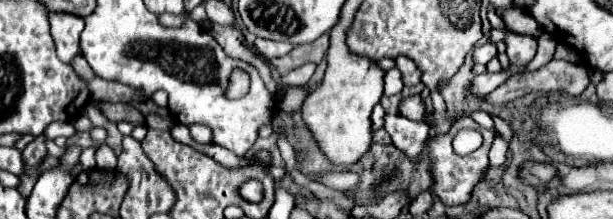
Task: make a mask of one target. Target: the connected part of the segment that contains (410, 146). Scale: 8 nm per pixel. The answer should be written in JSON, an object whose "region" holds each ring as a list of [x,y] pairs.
{"region":[[[399,114],[385,115],[385,130],[391,134],[391,140],[409,160],[415,164],[421,162],[421,152],[425,146],[425,140],[429,138],[429,124],[421,122],[415,124]]]}

